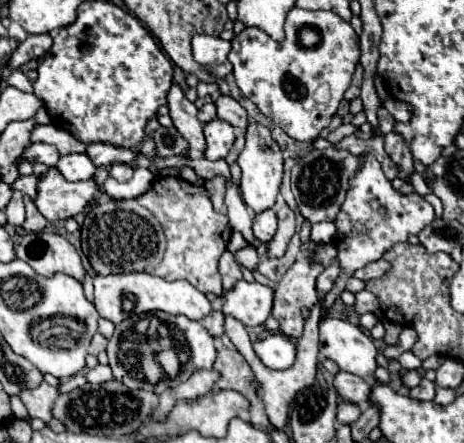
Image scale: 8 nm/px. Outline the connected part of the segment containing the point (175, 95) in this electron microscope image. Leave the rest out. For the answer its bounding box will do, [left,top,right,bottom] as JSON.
[167,83,205,151]

